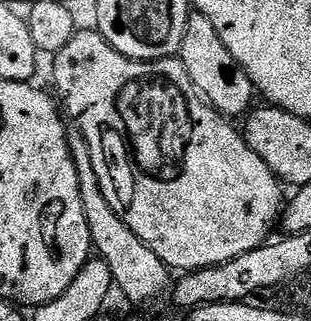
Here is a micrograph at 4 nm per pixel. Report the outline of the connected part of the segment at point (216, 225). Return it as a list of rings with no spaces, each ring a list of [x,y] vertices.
[[[80,29],[73,36],[73,40],[69,40],[69,44],[65,44],[65,48],[61,48],[61,52],[54,55],[55,86],[59,89],[58,97],[61,99],[62,109],[75,117],[74,125],[85,136],[89,152],[93,152],[93,168],[97,168],[97,180],[101,180],[101,192],[105,192],[105,200],[109,200],[113,212],[117,212],[117,216],[121,216],[121,220],[125,220],[125,224],[129,224],[129,228],[137,236],[141,236],[141,240],[145,240],[145,244],[149,244],[149,248],[153,248],[153,252],[157,252],[160,260],[172,271],[190,272],[220,266],[245,252],[253,252],[268,241],[272,237],[271,229],[277,226],[285,209],[285,197],[283,198],[285,187],[269,168],[269,164],[265,164],[265,160],[261,160],[261,156],[257,156],[253,148],[249,148],[242,133],[236,127],[234,130],[231,127],[234,125],[211,105],[211,101],[201,93],[197,84],[189,80],[189,72],[185,72],[185,64],[181,59],[176,56],[142,62],[117,52],[106,42],[98,29],[90,29]]]

